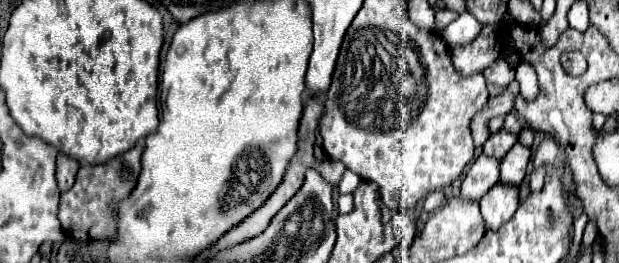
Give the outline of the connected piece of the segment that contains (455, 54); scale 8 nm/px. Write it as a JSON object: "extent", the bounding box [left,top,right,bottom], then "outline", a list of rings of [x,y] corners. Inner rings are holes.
{"extent":[450,25,502,77],"outline":[[[484,25],[480,35],[472,43],[450,49],[452,63],[456,65],[456,71],[460,75],[468,77],[474,73],[482,73],[488,65],[492,65],[492,61],[498,59],[502,43],[496,31],[496,25]]]}

